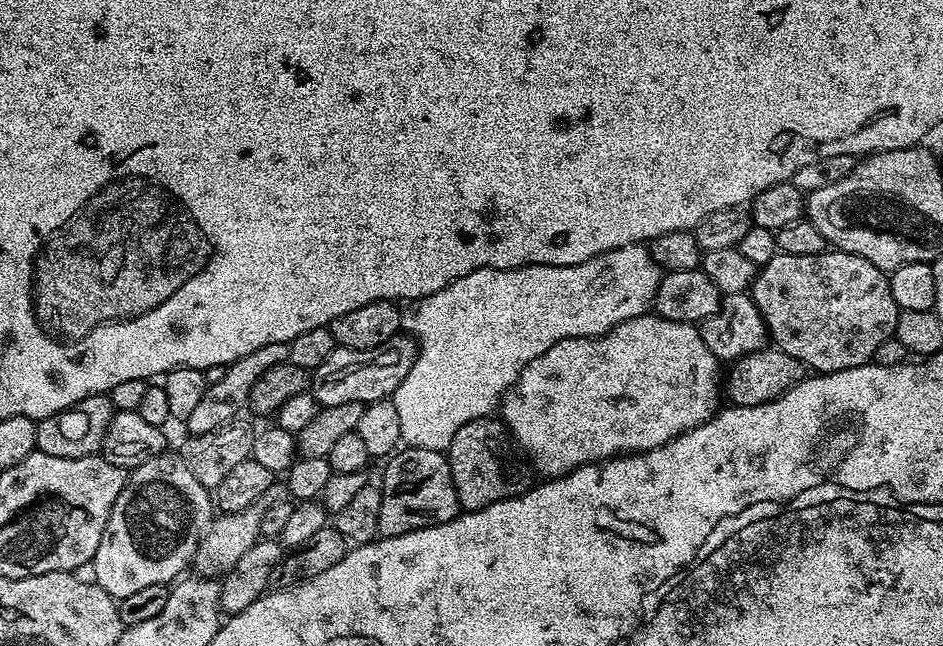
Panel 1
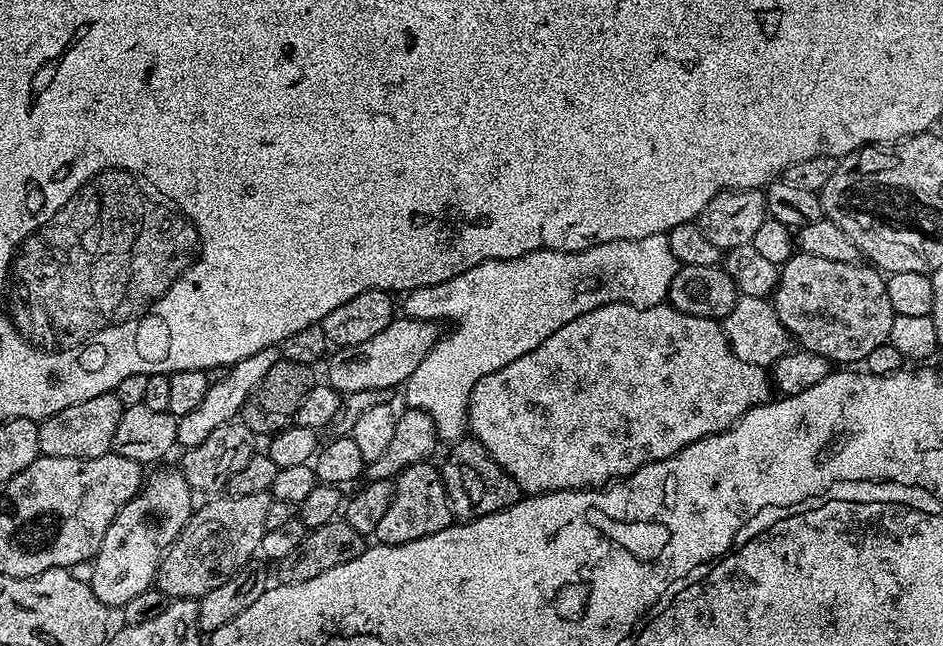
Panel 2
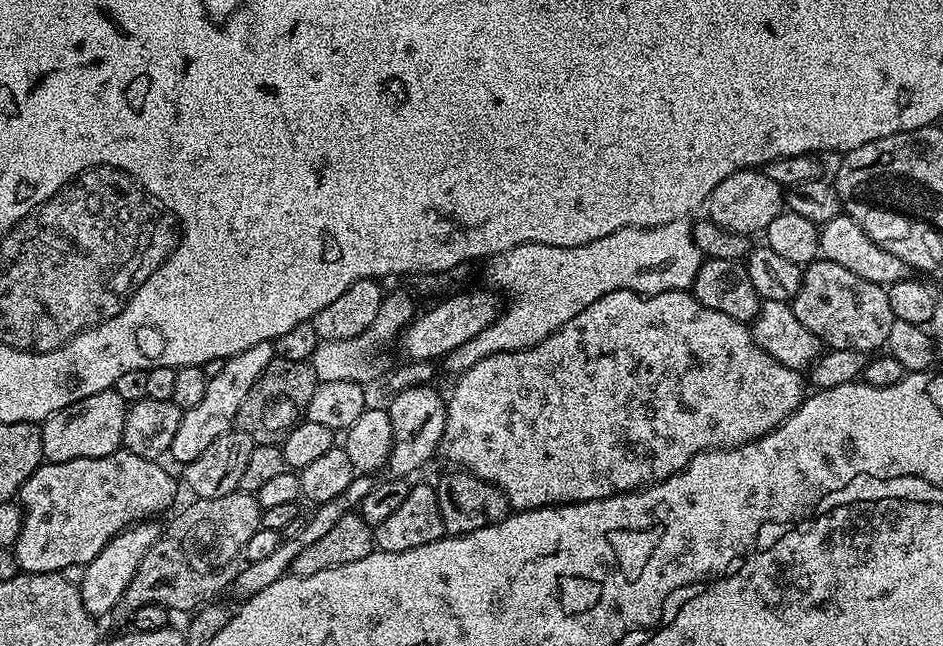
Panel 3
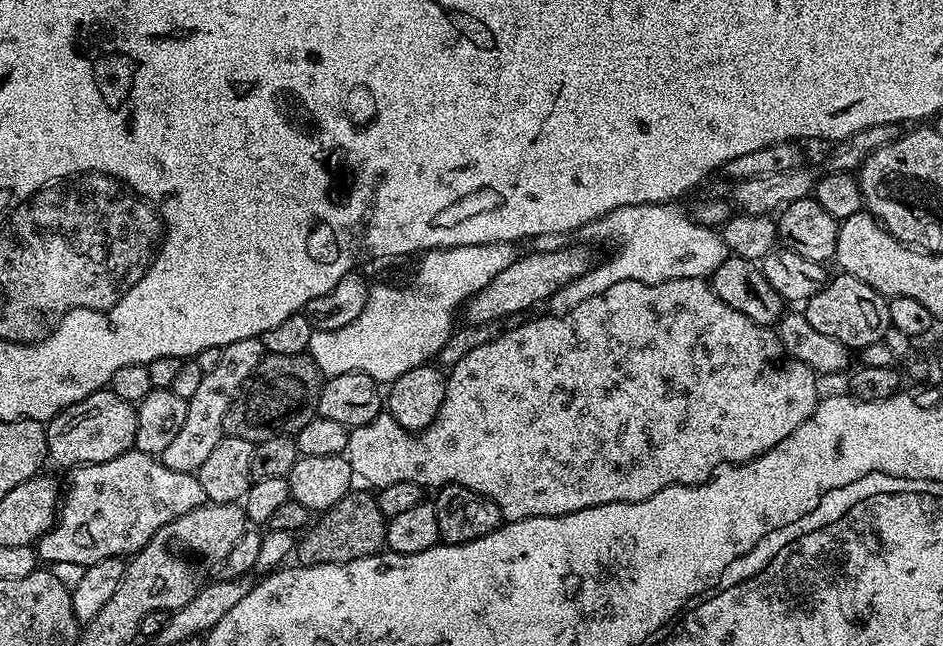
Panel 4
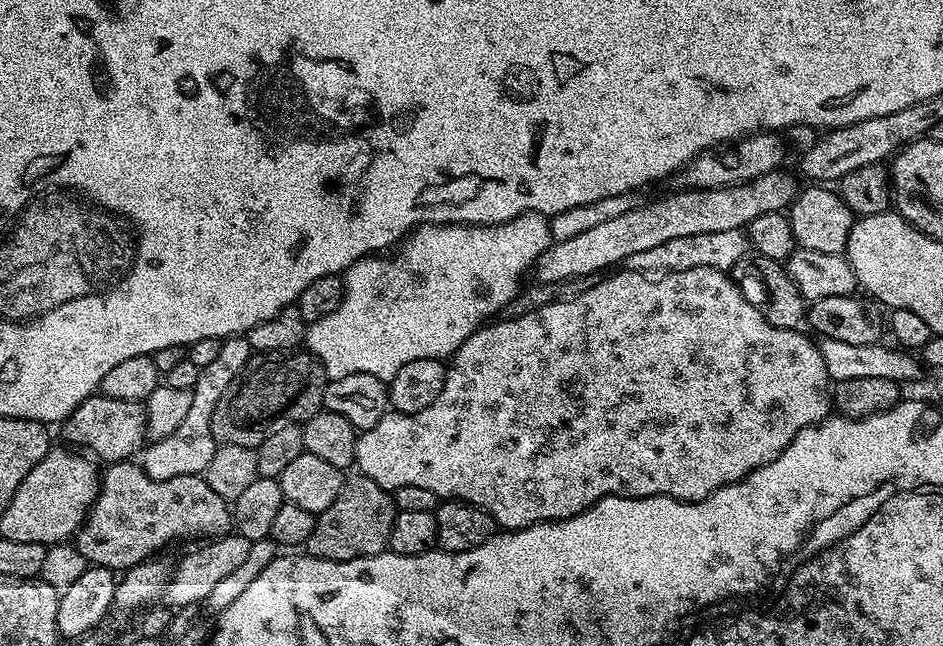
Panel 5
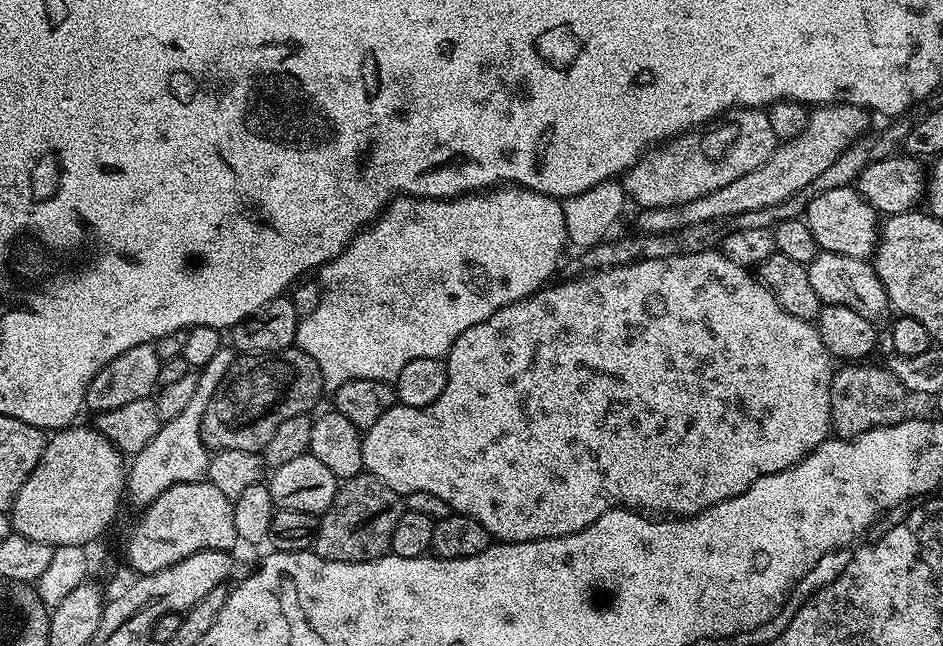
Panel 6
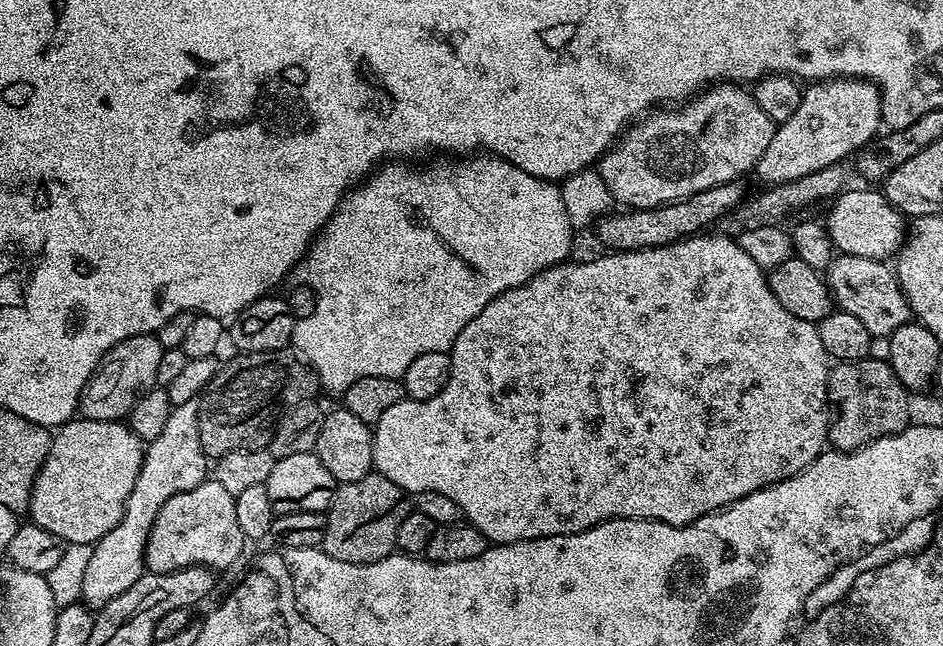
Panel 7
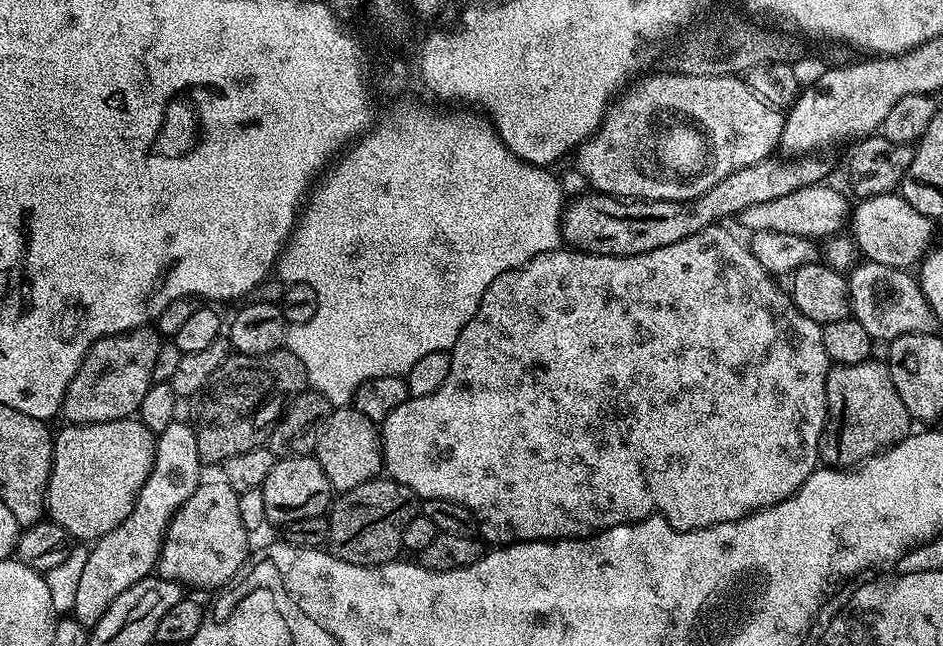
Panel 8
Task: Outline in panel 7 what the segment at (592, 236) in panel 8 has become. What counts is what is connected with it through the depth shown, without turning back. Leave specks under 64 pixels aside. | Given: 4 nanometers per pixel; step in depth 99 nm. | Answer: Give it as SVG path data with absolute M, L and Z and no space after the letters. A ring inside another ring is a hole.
M731 180L718 186L710 186L710 190L702 190L684 200L661 204L658 208L613 211L599 217L594 232L600 235L601 242L608 250L636 252L639 248L661 248L663 244L672 244L686 236L703 233L707 224L715 225L729 212L734 211L746 196L742 185L740 180Z

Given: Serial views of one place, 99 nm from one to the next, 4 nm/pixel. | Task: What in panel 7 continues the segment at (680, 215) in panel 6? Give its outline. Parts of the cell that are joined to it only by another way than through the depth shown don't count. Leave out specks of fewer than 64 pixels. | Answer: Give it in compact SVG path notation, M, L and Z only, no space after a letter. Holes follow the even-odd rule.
M833 78L809 83L803 89L798 110L794 110L790 118L779 121L778 127L773 131L770 146L766 146L766 154L762 154L762 158L756 163L754 176L757 176L764 186L786 184L824 167L844 162L848 155L849 159L877 138L876 127L880 128L881 124L880 88L871 80Z

